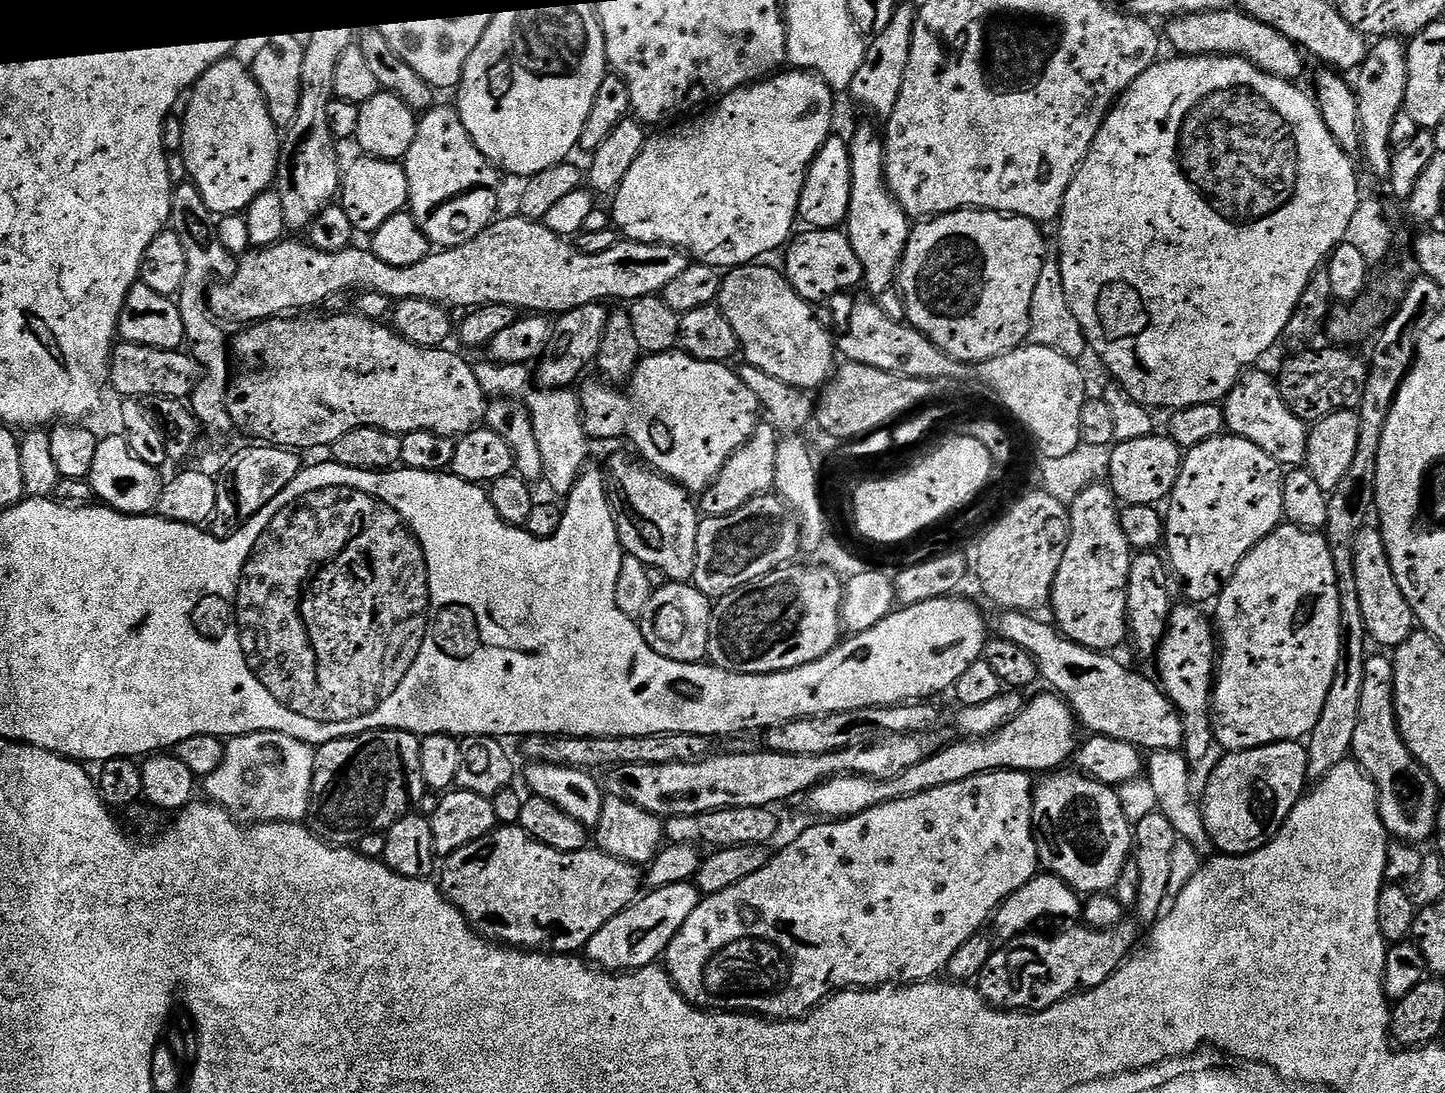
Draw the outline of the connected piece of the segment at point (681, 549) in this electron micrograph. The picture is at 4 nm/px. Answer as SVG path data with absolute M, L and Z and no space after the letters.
M620 456L614 457L606 467L606 484L611 499L619 511L621 508L628 515L618 524L620 544L625 553L640 559L648 568L660 570L668 582L691 581L696 565L696 539L701 513L693 501L692 504L688 501L689 493L679 484L655 470L644 468Z

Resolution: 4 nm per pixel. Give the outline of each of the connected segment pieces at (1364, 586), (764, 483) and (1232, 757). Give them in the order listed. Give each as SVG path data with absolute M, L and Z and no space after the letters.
M1382 542L1376 544L1357 543L1353 550L1353 564L1356 567L1358 599L1367 635L1377 640L1382 647L1394 650L1414 631L1414 617L1388 561L1388 551Z
M768 422L756 425L755 432L748 441L728 459L716 480L699 497L698 508L704 516L725 516L742 506L755 496L773 491L776 482L777 429Z
M1283 740L1277 744L1251 748L1245 752L1224 754L1217 762L1216 769L1209 774L1208 785L1204 788L1204 802L1202 798L1205 830L1215 844L1215 851L1229 856L1244 856L1247 852L1253 852L1267 844L1284 825L1284 820L1304 795L1308 783L1307 747L1303 743Z

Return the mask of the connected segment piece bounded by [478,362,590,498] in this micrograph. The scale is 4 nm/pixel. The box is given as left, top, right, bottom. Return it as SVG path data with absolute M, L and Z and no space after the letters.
M487 363L479 365L478 368L480 385L488 394L499 394L504 398L522 398L524 407L528 409L528 415L532 417L534 438L538 441L538 450L542 450L543 483L549 484L560 495L560 498L567 497L579 480L581 472L589 463L590 437L584 431L584 418L580 410L579 395L575 391L572 393L573 389L568 386L565 388L541 387L540 392L528 392L528 383L534 380L533 373L532 376L528 373L529 365Z

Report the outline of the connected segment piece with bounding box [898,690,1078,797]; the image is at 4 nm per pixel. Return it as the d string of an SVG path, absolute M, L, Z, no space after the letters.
M1044 690L1041 696L1029 699L1024 709L1012 721L999 728L988 739L956 740L956 743L949 743L934 755L908 767L898 777L899 797L912 797L916 793L952 785L984 772L1018 771L1044 774L1049 770L1059 769L1063 760L1073 759L1078 748L1076 728L1078 729L1078 721L1066 701L1055 692Z

